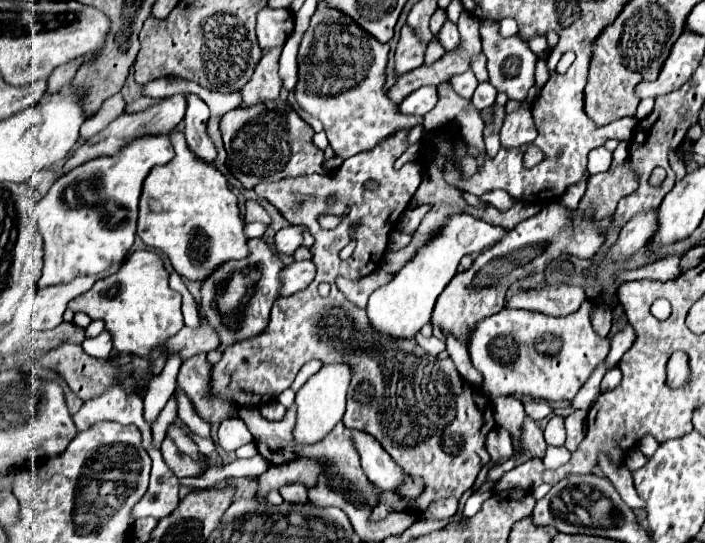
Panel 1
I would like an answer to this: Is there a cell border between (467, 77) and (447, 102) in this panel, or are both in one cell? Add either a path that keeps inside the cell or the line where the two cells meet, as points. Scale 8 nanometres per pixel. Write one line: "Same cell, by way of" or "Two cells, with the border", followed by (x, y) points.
Two cells, with the border (449, 82), (452, 85), (453, 91), (456, 94), (458, 94), (459, 97), (465, 98), (466, 100), (471, 100)

